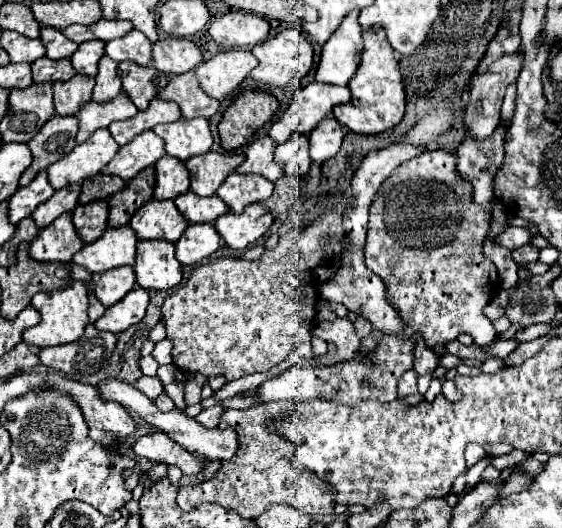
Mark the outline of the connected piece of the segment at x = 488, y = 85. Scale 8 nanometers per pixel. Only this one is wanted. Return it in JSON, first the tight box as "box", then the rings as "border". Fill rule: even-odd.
{"box":[464,52,522,140],"border":[[[516,52],[514,56],[502,56],[498,58],[484,76],[480,76],[476,82],[472,82],[472,90],[470,90],[470,102],[464,108],[464,126],[468,130],[468,134],[476,140],[488,138],[500,124],[500,106],[502,106],[502,98],[504,92],[508,88],[508,84],[512,84],[520,72],[520,64],[522,64],[522,56],[520,52]]]}

